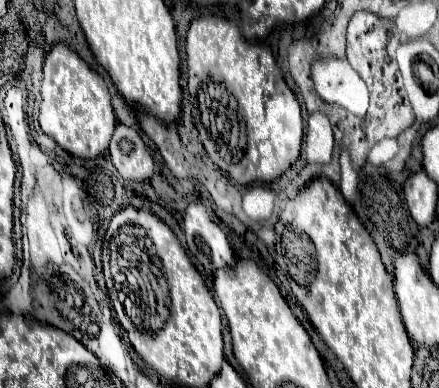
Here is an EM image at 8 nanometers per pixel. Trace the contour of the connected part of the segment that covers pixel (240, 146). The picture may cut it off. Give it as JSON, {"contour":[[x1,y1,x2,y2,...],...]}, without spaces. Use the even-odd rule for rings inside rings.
{"contour":[[200,16,190,22,186,36,188,54,188,94,192,102,194,126,200,132,200,142,204,144,210,160,222,168,238,184,248,182,270,182,278,178,302,150,304,122,302,110,294,92,286,86,284,76,278,72,276,64,264,66,260,56,252,52,244,40,236,20,220,16]]}

